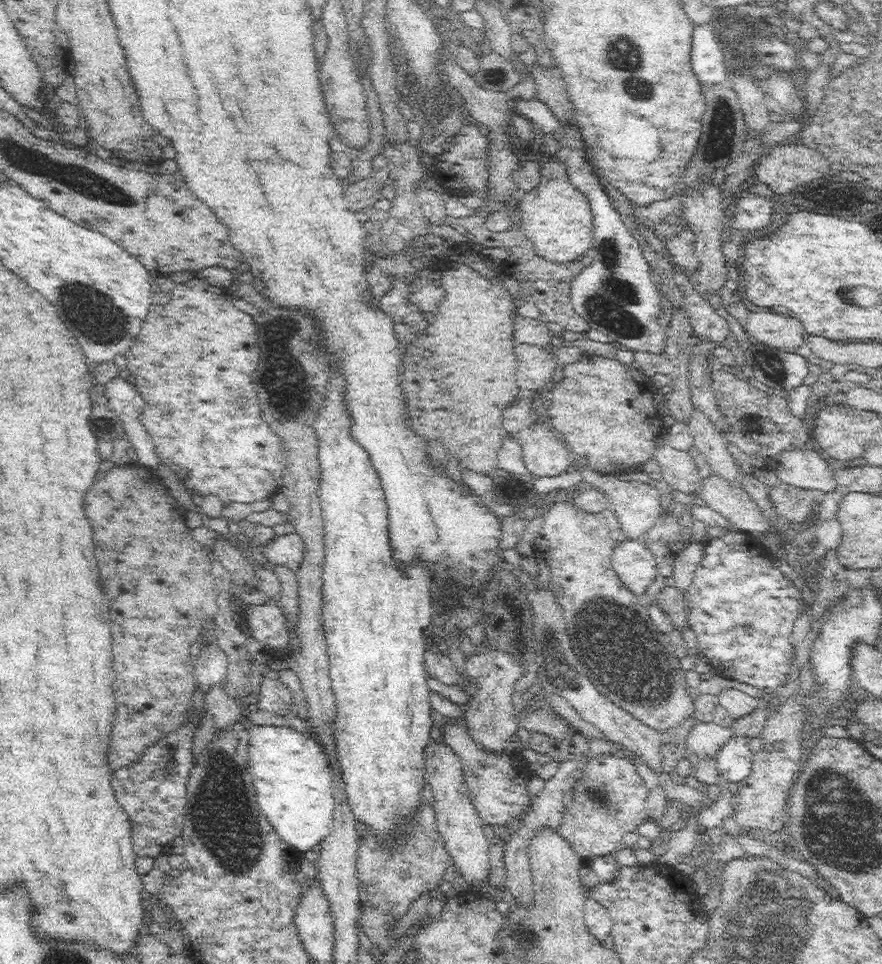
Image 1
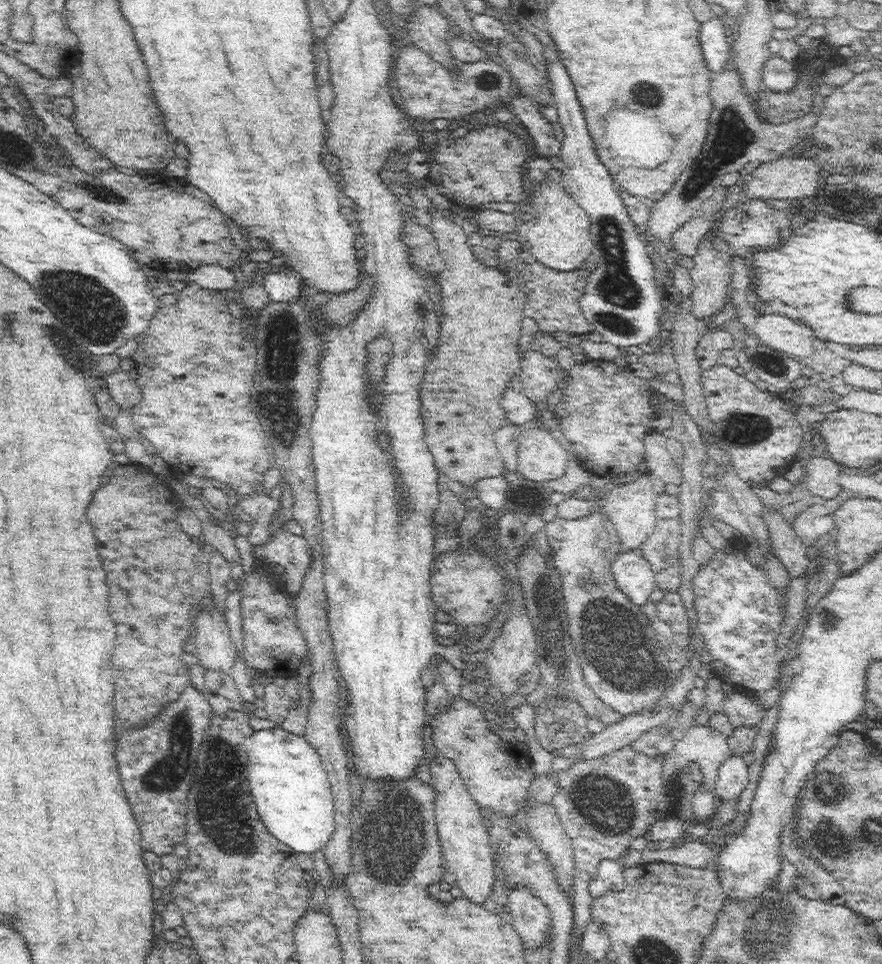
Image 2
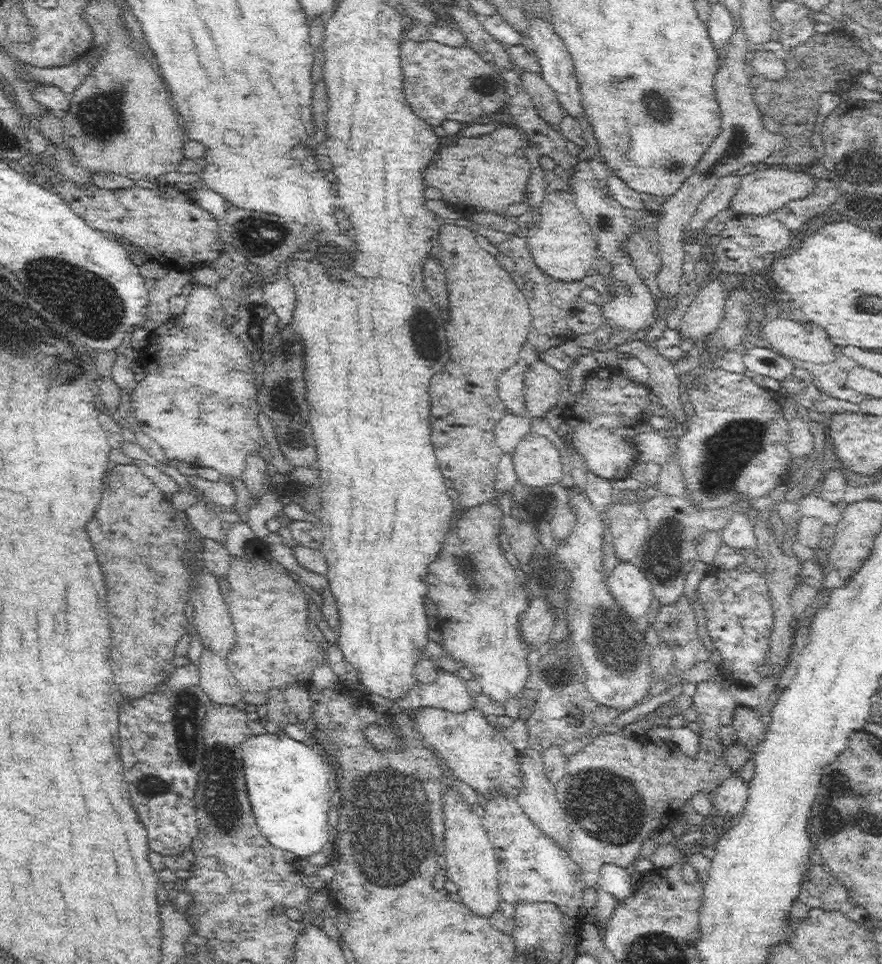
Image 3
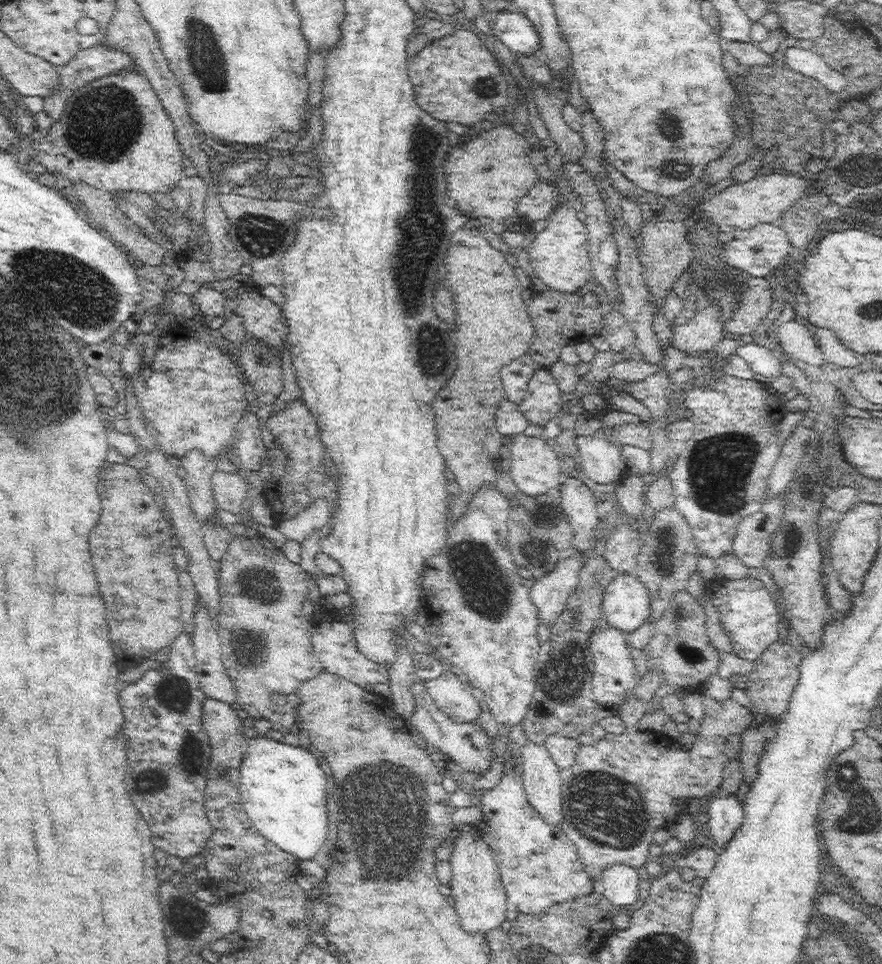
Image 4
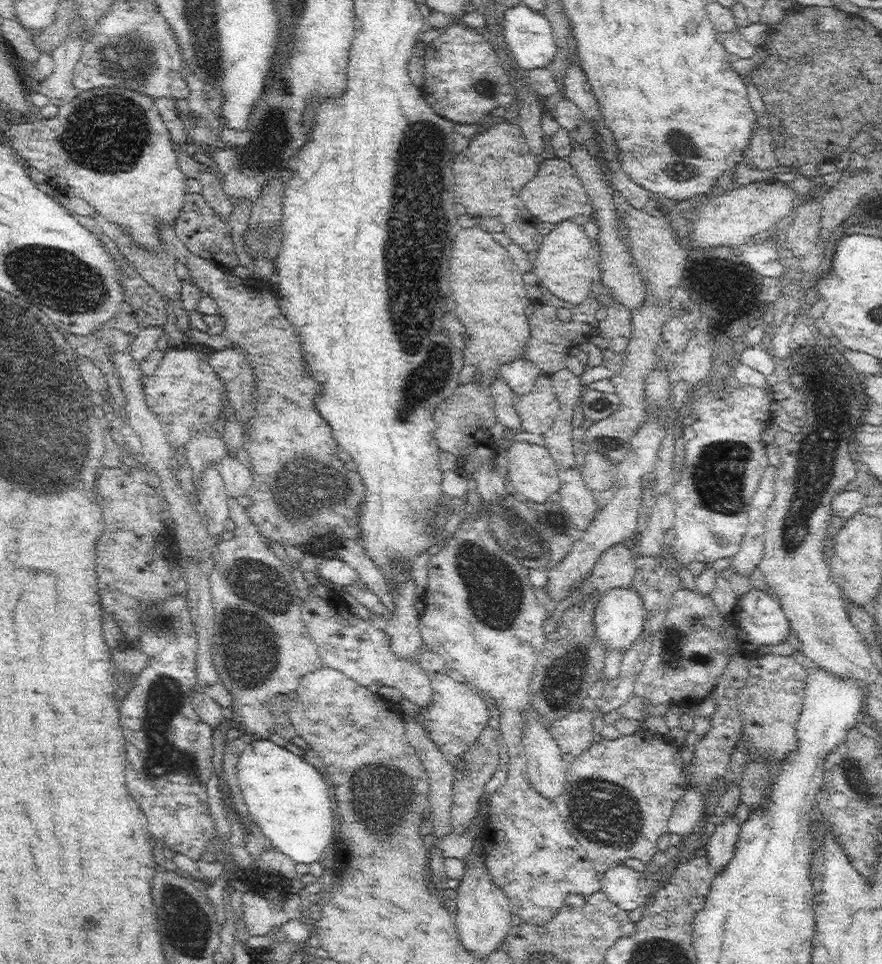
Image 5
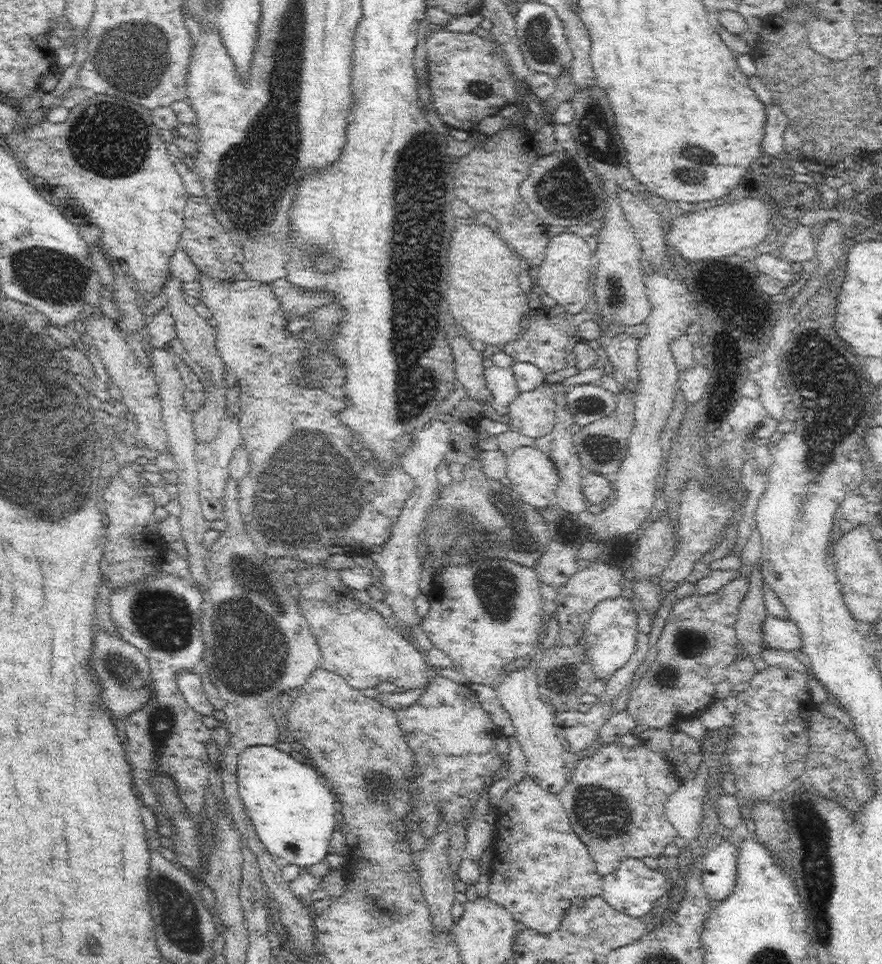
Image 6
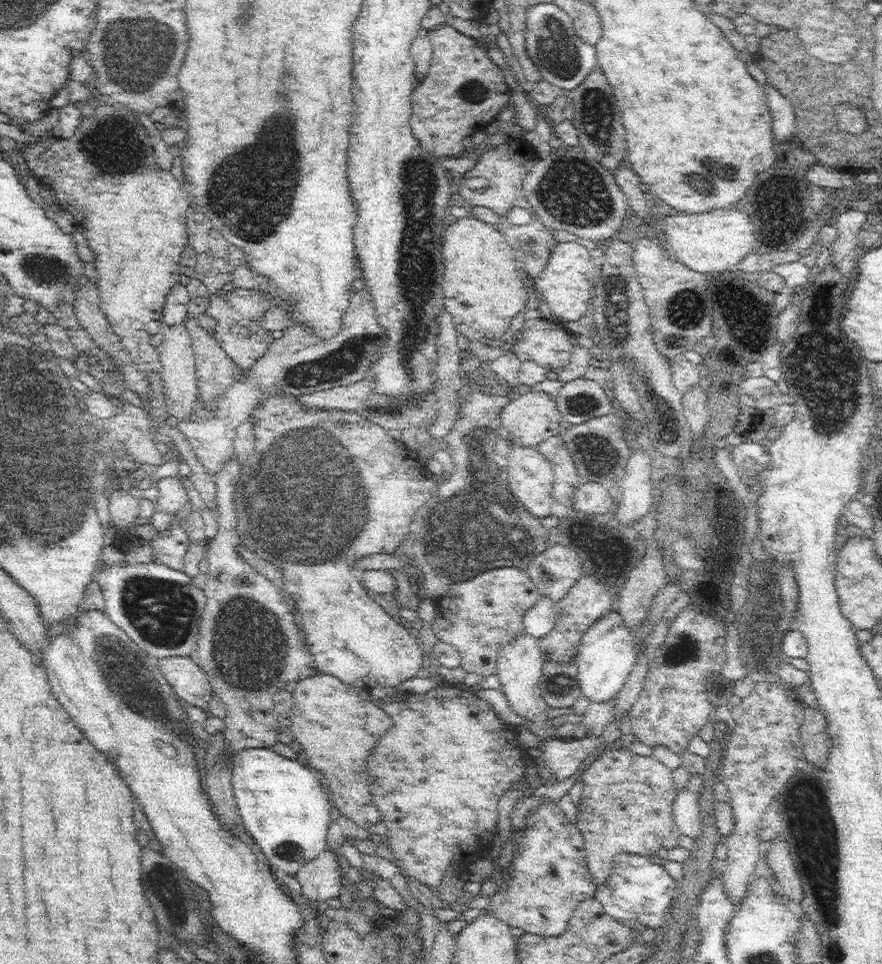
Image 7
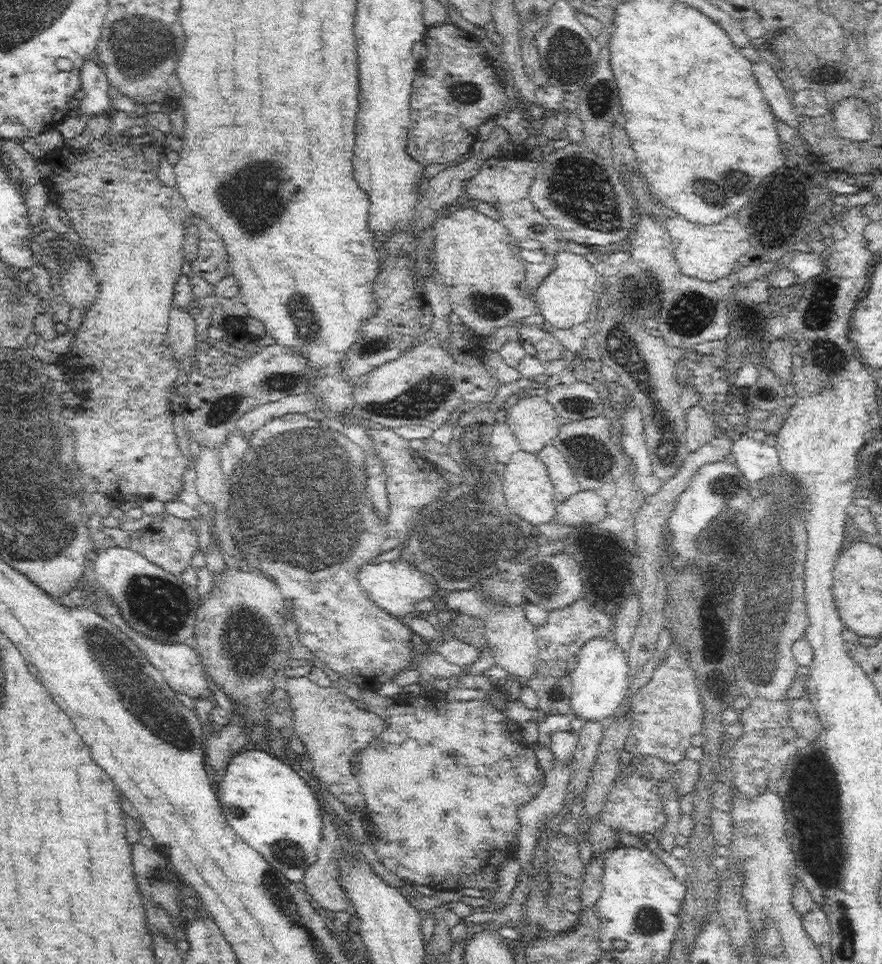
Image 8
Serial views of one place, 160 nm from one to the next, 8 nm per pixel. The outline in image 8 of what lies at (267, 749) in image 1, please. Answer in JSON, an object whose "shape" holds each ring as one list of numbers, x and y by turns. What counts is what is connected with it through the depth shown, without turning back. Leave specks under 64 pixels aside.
{"shape":[[252,749,240,751,222,782,222,808,238,836,246,840,292,883,302,881,306,866,316,860,323,831,322,802,308,782,280,757]]}

